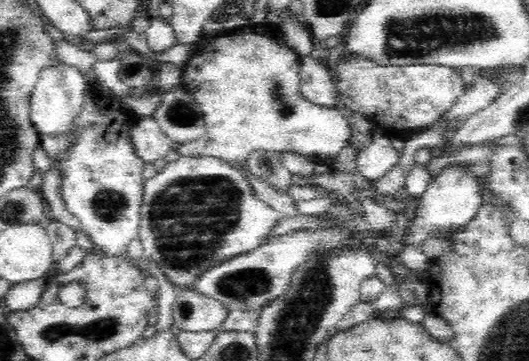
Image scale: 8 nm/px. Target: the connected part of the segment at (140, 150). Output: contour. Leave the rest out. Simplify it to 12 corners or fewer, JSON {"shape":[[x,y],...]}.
{"shape":[[153,116],[132,124],[129,141],[145,162],[165,158],[172,140]]}

